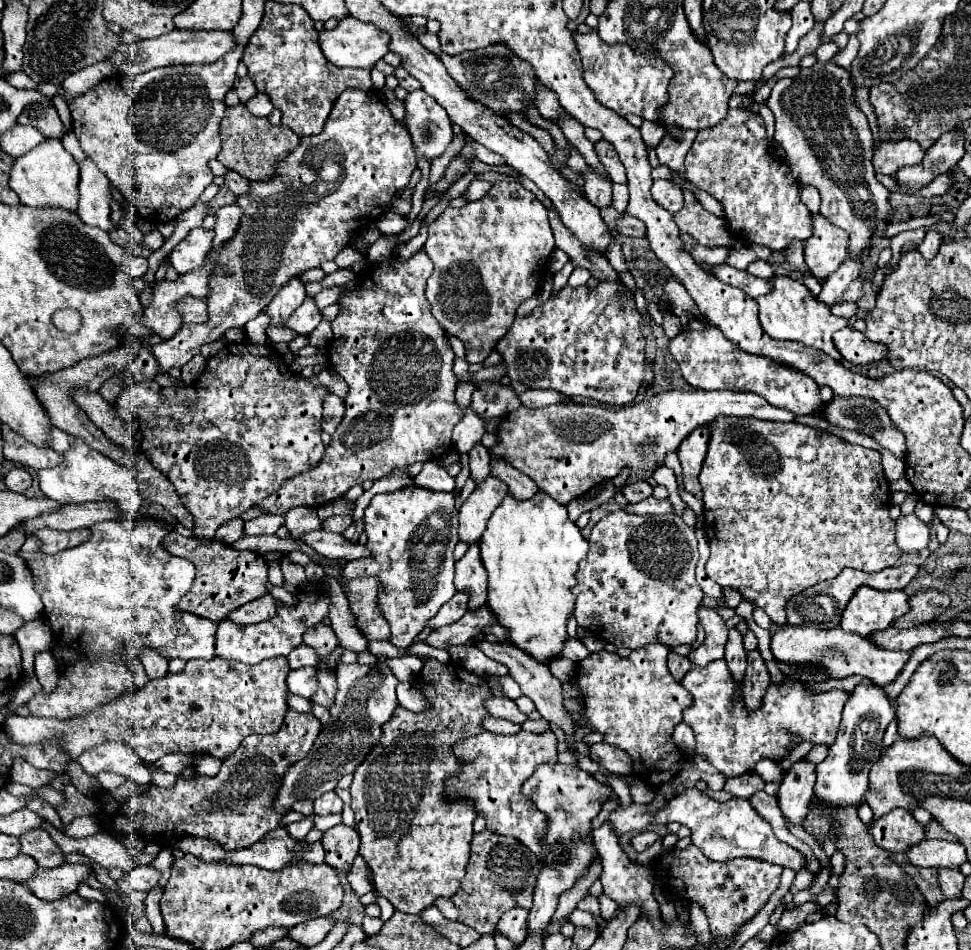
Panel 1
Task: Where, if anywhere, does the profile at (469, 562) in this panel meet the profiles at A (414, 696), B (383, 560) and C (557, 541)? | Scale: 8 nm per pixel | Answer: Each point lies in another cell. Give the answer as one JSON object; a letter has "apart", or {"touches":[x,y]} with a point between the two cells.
{"A":"apart","B":{"touches":[454,576]},"C":{"touches":[484,570]}}

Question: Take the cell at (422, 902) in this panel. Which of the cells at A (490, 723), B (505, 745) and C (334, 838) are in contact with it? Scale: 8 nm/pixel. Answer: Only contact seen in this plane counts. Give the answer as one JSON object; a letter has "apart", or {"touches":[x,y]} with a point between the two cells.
{"A":{"touches":[483,721]},"B":{"touches":[459,772]},"C":{"touches":[359,842]}}

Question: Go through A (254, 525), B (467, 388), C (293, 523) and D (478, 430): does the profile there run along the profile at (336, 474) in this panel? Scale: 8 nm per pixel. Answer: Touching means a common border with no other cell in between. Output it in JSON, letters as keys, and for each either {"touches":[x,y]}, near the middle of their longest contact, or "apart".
{"A":{"touches":[273,513]},"B":{"touches":[456,399]},"C":{"touches":[300,506]},"D":{"touches":[454,426]}}

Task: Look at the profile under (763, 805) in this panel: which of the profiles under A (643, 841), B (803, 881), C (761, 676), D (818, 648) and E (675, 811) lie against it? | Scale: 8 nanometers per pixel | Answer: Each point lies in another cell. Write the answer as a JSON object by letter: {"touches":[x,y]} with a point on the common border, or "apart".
{"A":"apart","B":{"touches":[812,871]},"C":"apart","D":"apart","E":{"touches":[775,834]}}

